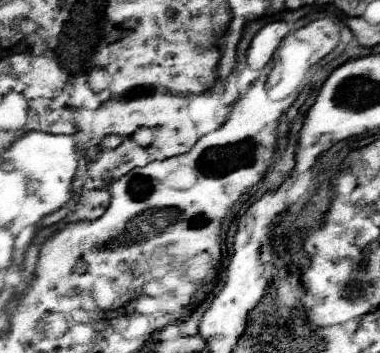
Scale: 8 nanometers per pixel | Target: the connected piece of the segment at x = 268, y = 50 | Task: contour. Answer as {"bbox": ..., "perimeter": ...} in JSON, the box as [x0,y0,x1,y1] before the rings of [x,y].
{"bbox":[245,20,289,70],"perimeter":[[[273,20],[267,22],[251,40],[245,56],[247,56],[247,66],[251,70],[261,70],[273,56],[275,48],[279,42],[289,34],[289,24],[285,20]]]}

